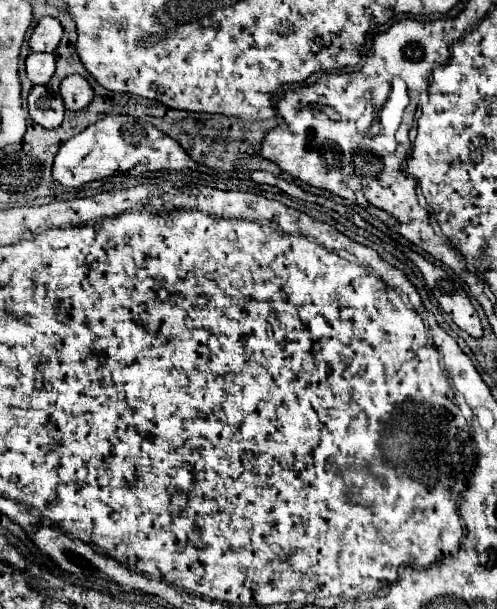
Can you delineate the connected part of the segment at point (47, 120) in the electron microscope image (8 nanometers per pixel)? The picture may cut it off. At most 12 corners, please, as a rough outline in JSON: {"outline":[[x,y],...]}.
{"outline":[[46,86],[28,96],[30,118],[44,128],[58,128],[62,98]]}

